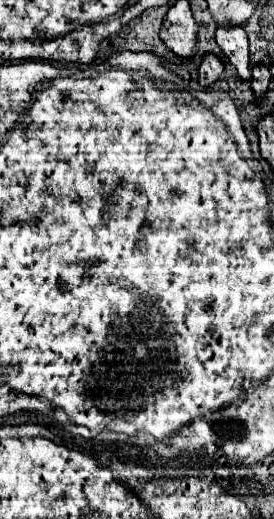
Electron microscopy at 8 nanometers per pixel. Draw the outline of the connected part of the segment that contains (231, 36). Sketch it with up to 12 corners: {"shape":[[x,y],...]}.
{"shape":[[241,26],[217,28],[215,40],[237,78],[249,80],[249,40]]}

